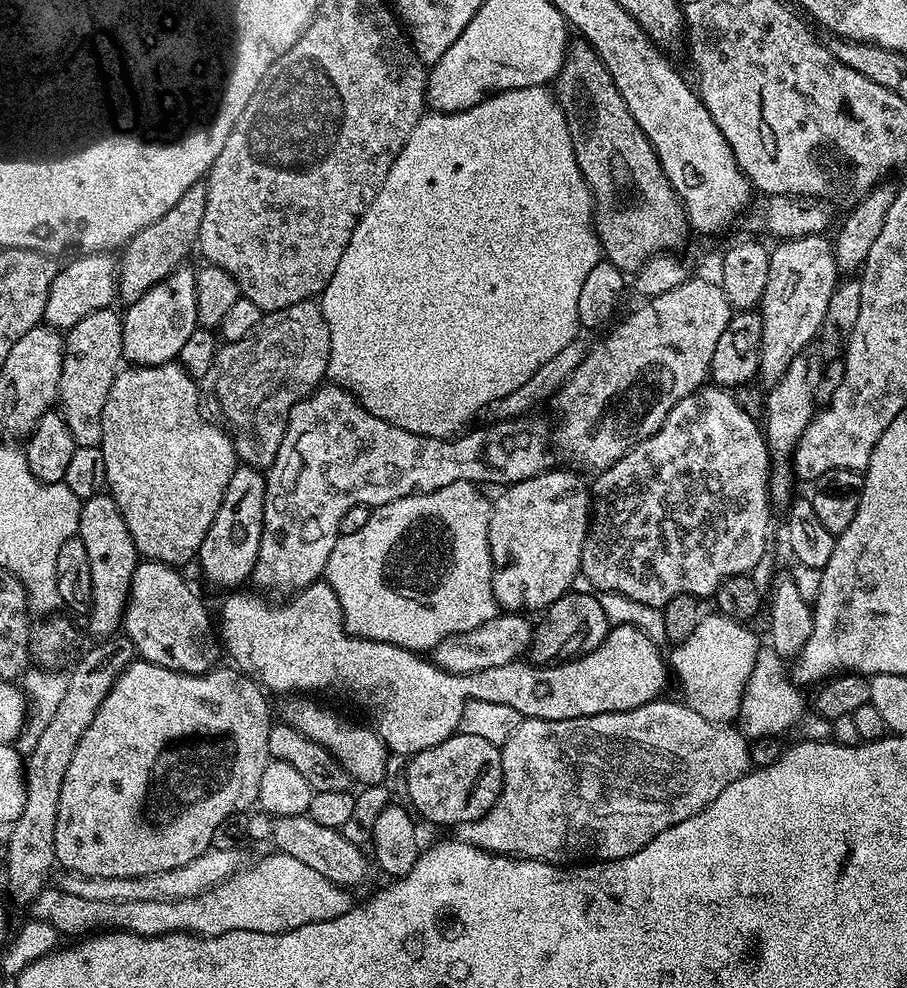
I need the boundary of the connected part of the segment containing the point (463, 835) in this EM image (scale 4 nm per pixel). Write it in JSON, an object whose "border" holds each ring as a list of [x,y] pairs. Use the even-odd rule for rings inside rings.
{"border":[[[661,698],[650,702],[646,706],[638,706],[634,710],[625,712],[607,712],[597,716],[586,718],[570,718],[569,720],[530,720],[521,719],[518,730],[510,734],[510,738],[500,748],[502,754],[502,774],[504,775],[504,788],[500,791],[500,797],[496,799],[496,805],[485,816],[478,818],[469,824],[461,824],[458,828],[459,839],[465,844],[472,844],[483,852],[491,852],[497,856],[515,856],[525,860],[541,860],[547,864],[559,864],[561,866],[576,866],[581,862],[599,862],[602,860],[621,860],[632,856],[638,850],[646,846],[662,830],[674,826],[678,822],[686,822],[694,814],[698,814],[730,782],[742,778],[750,770],[752,754],[750,740],[740,731],[739,727],[727,724],[711,724],[702,715],[696,714],[679,699],[668,700]]]}

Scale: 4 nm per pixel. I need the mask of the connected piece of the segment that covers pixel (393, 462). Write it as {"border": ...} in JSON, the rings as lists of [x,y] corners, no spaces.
{"border":[[[321,384],[290,410],[282,446],[278,446],[278,454],[264,477],[266,506],[262,542],[258,546],[258,562],[250,577],[251,583],[256,583],[257,589],[265,588],[260,589],[265,593],[288,592],[284,594],[295,594],[317,583],[324,576],[330,554],[341,537],[342,514],[359,504],[371,510],[403,496],[442,490],[442,486],[458,482],[507,486],[549,471],[553,467],[552,452],[554,456],[550,424],[536,415],[540,414],[519,416],[516,420],[498,420],[489,423],[488,429],[473,427],[455,439],[439,440],[433,436],[419,436],[370,414],[352,393],[339,384]]]}

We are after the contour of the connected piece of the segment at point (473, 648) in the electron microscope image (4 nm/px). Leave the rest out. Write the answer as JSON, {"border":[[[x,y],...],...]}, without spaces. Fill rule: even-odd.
{"border":[[[498,614],[481,628],[446,638],[437,648],[431,649],[430,659],[442,670],[454,674],[486,670],[489,666],[506,666],[521,659],[532,647],[534,624],[528,620],[531,619],[524,614]]]}

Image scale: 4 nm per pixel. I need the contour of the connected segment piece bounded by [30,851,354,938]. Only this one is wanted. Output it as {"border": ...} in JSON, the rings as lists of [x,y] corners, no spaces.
{"border":[[[273,851],[271,855],[262,857],[257,864],[249,863],[228,880],[194,898],[158,902],[93,902],[90,898],[74,898],[74,894],[66,894],[59,887],[48,886],[38,894],[30,912],[37,921],[48,923],[65,937],[72,936],[68,938],[96,929],[127,930],[136,936],[191,932],[193,936],[207,938],[230,934],[230,930],[258,930],[258,934],[289,932],[298,926],[333,920],[353,907],[354,900],[348,897],[351,895],[345,889],[330,882],[330,878],[322,878],[318,870],[310,870],[306,862],[298,862],[298,858],[290,858],[284,852]]]}

